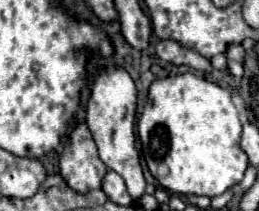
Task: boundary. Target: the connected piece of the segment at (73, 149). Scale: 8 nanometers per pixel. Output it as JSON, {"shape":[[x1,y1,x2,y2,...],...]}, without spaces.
{"shape":[[78,123,60,155,60,175,68,187,84,195,88,191,100,189,106,173,108,167,100,161,96,143,86,123]]}

